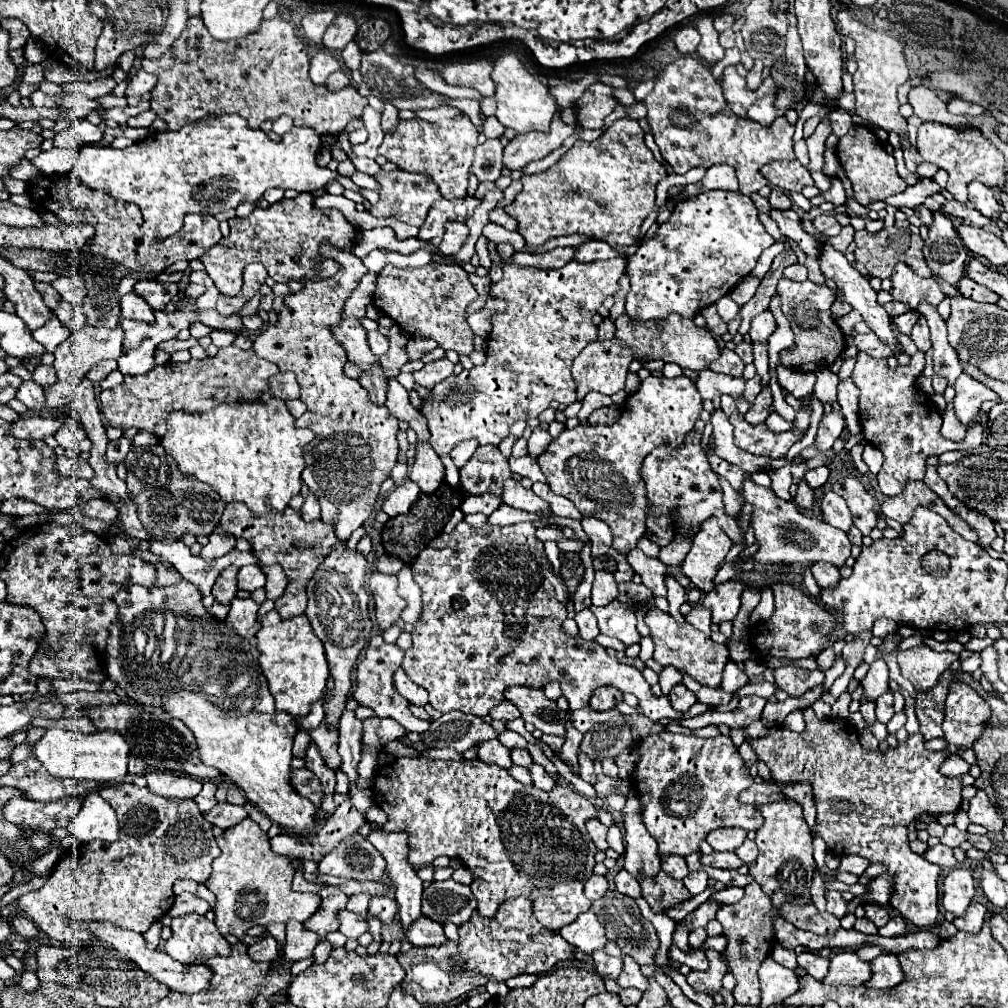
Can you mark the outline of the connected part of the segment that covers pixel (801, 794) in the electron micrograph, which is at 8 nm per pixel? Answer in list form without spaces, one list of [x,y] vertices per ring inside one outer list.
[[[800,782],[788,784],[784,792],[788,798],[792,798],[794,802],[798,802],[804,808],[804,818],[806,818],[808,826],[812,828],[814,820],[816,820],[816,808],[814,808],[814,796],[812,796],[810,784],[800,784]]]

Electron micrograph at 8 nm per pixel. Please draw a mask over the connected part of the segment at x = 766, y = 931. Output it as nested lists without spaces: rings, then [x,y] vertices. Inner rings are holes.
[[[750,882],[746,886],[746,894],[740,902],[730,904],[730,906],[722,906],[716,912],[716,920],[724,928],[722,936],[728,942],[726,950],[724,950],[724,960],[736,978],[736,986],[732,990],[736,1004],[760,1004],[760,984],[758,984],[756,970],[760,968],[762,960],[772,950],[772,946],[770,946],[770,942],[774,942],[772,918],[776,914],[778,914],[778,910],[774,910],[770,898],[766,898],[766,894],[762,894],[762,888],[756,882]]]

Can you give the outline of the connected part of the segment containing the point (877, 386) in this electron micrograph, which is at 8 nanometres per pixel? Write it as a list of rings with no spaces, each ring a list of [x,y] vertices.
[[[858,352],[856,366],[852,372],[854,384],[860,388],[860,424],[862,432],[874,448],[882,450],[884,466],[876,474],[878,486],[886,496],[898,496],[910,480],[922,480],[926,470],[928,456],[940,456],[947,451],[971,451],[982,444],[982,426],[974,424],[967,430],[963,442],[955,443],[942,438],[940,434],[940,412],[928,400],[926,408],[926,394],[916,388],[914,378],[922,374],[924,368],[924,352],[916,352],[908,366],[890,368],[888,360],[872,358],[868,354]]]

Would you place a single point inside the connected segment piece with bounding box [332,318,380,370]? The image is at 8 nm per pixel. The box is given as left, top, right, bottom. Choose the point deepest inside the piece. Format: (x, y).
(350, 332)

